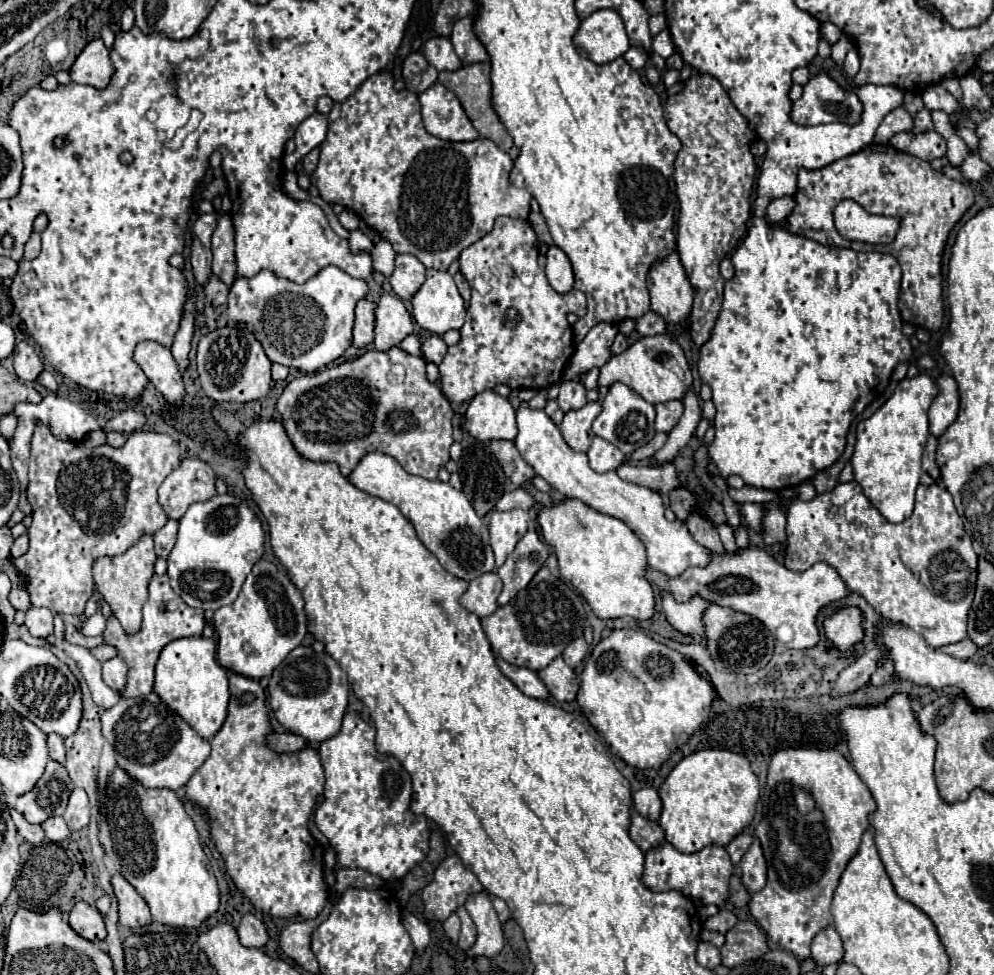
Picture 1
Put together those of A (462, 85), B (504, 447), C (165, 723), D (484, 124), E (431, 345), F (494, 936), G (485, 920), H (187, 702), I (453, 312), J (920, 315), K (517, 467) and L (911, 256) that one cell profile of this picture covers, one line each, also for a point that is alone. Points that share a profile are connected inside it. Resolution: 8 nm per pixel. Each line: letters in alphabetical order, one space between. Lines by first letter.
A D
B K
C
E
F G
H
I
J L

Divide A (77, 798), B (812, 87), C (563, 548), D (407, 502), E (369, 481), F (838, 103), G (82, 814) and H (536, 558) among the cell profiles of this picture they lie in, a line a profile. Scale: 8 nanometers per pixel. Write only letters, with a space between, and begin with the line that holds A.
A G
B F
C
D E
H

